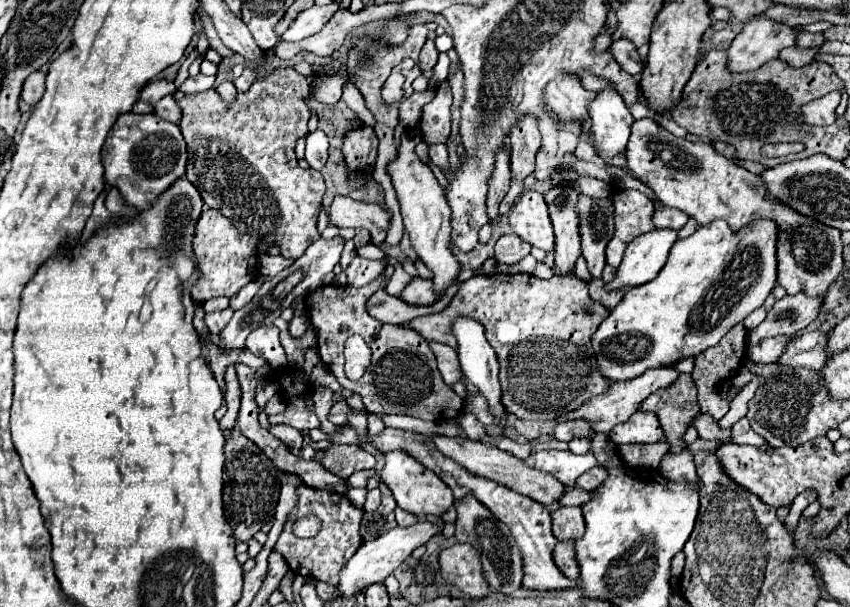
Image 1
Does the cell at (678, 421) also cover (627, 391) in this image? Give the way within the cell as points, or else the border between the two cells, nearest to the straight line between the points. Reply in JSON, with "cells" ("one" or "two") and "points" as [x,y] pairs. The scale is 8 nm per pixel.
{"cells":"two","points":[[639,411],[643,400],[646,400],[657,390],[671,386],[679,378],[680,374]]}

